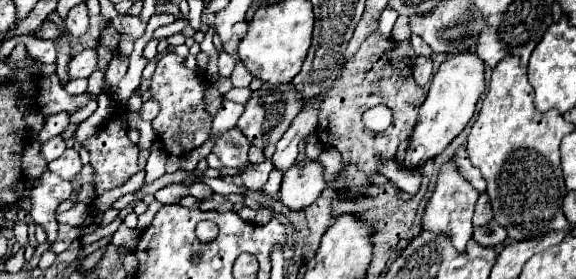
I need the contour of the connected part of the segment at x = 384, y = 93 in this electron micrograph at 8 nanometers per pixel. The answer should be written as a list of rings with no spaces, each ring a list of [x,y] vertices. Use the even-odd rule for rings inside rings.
[[[376,32],[370,34],[362,42],[360,50],[346,62],[342,70],[342,78],[336,82],[330,94],[322,100],[318,138],[322,144],[334,146],[342,152],[346,174],[334,180],[330,186],[334,190],[344,190],[340,194],[346,198],[360,198],[366,194],[362,190],[366,190],[368,186],[368,176],[376,172],[376,156],[382,156],[382,158],[396,156],[400,142],[404,142],[412,134],[418,120],[418,110],[426,98],[422,88],[416,86],[410,68],[396,70],[388,64],[384,54],[388,48],[390,48],[388,38]],[[376,104],[386,104],[394,114],[392,124],[384,132],[370,132],[362,126],[362,120],[360,120],[362,112]]]

